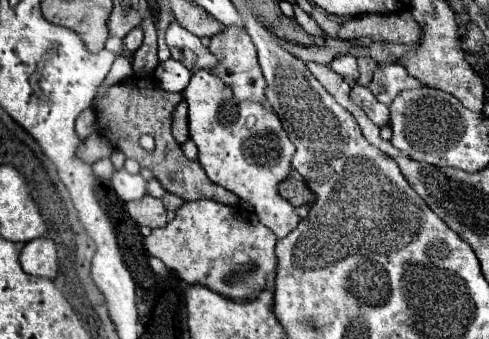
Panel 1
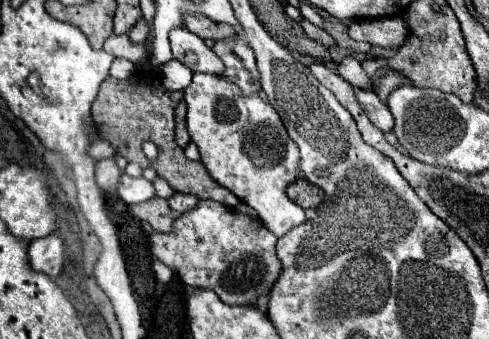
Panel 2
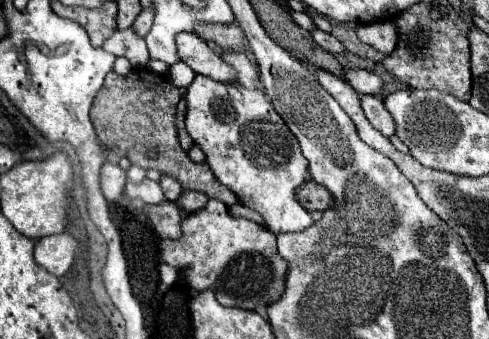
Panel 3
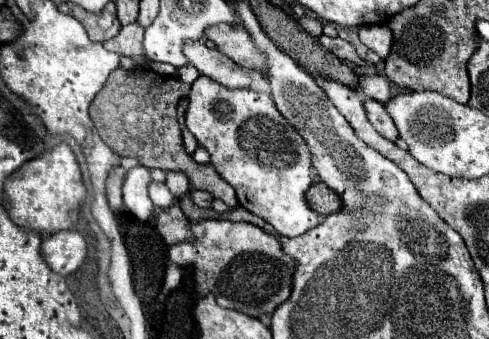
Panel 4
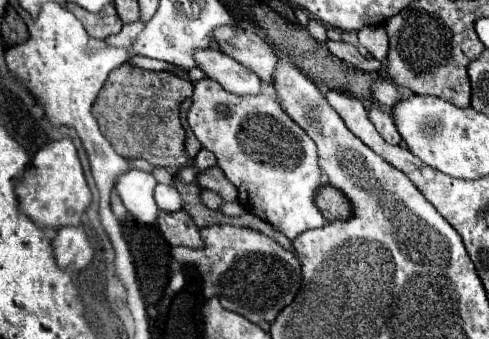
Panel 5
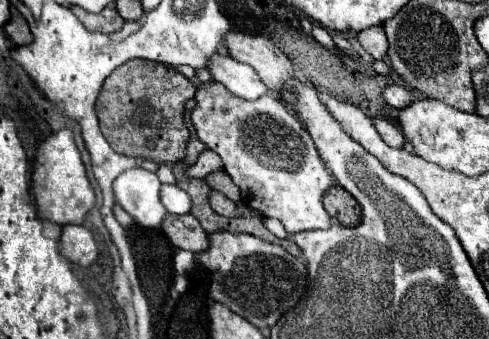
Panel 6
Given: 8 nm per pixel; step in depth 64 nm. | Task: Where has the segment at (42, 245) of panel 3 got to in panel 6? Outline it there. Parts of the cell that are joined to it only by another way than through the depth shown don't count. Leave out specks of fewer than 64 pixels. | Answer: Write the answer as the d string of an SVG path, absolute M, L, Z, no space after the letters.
M64 226L60 238L60 252L78 266L90 266L98 258L98 242L86 226Z

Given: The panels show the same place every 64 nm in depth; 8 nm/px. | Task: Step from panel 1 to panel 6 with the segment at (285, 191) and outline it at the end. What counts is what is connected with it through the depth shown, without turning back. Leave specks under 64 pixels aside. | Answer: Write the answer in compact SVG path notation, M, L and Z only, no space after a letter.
M340 186L328 190L328 194L324 196L324 208L330 216L338 218L342 226L354 228L356 224L360 224L360 204Z

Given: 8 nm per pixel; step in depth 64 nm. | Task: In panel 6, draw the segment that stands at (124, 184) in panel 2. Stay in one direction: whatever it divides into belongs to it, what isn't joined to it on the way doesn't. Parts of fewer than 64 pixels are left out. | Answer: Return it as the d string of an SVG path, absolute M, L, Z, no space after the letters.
M162 186L160 198L162 198L162 204L166 206L166 210L168 210L170 214L182 216L182 214L188 214L188 212L190 212L192 198L188 196L188 192L184 192L184 190L178 188L178 186Z

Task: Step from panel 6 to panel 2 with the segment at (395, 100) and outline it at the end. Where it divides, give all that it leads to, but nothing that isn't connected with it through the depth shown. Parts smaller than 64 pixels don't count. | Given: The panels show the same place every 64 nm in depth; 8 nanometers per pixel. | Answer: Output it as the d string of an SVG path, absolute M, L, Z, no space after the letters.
M344 58L342 64L336 66L336 70L354 88L360 88L360 90L372 90L374 88L374 80L362 70L360 62L354 58Z

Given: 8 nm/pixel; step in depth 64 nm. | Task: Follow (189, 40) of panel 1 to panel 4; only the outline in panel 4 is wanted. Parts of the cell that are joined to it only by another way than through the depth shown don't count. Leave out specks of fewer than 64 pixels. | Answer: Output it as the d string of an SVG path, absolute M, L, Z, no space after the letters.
M188 42L184 46L184 54L200 74L216 80L218 84L232 90L252 88L252 76L246 68L238 66L222 52L208 48L204 42Z

